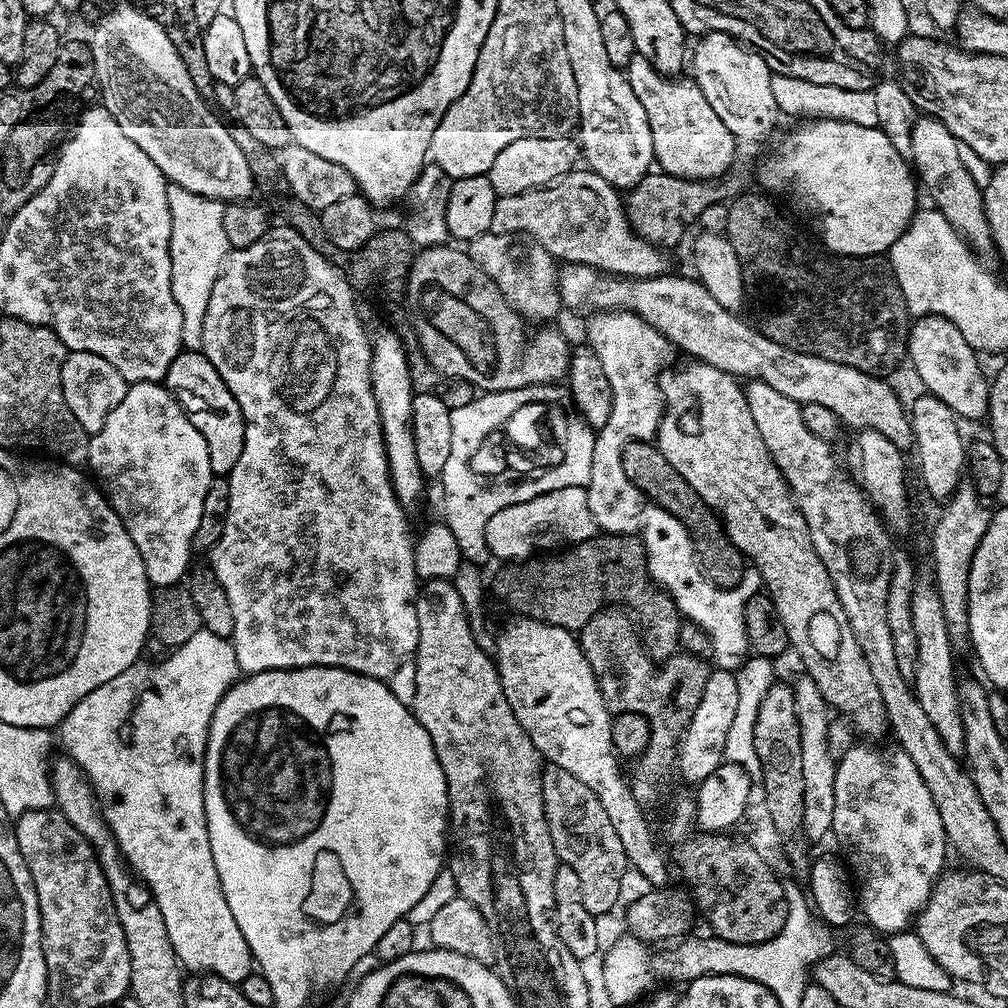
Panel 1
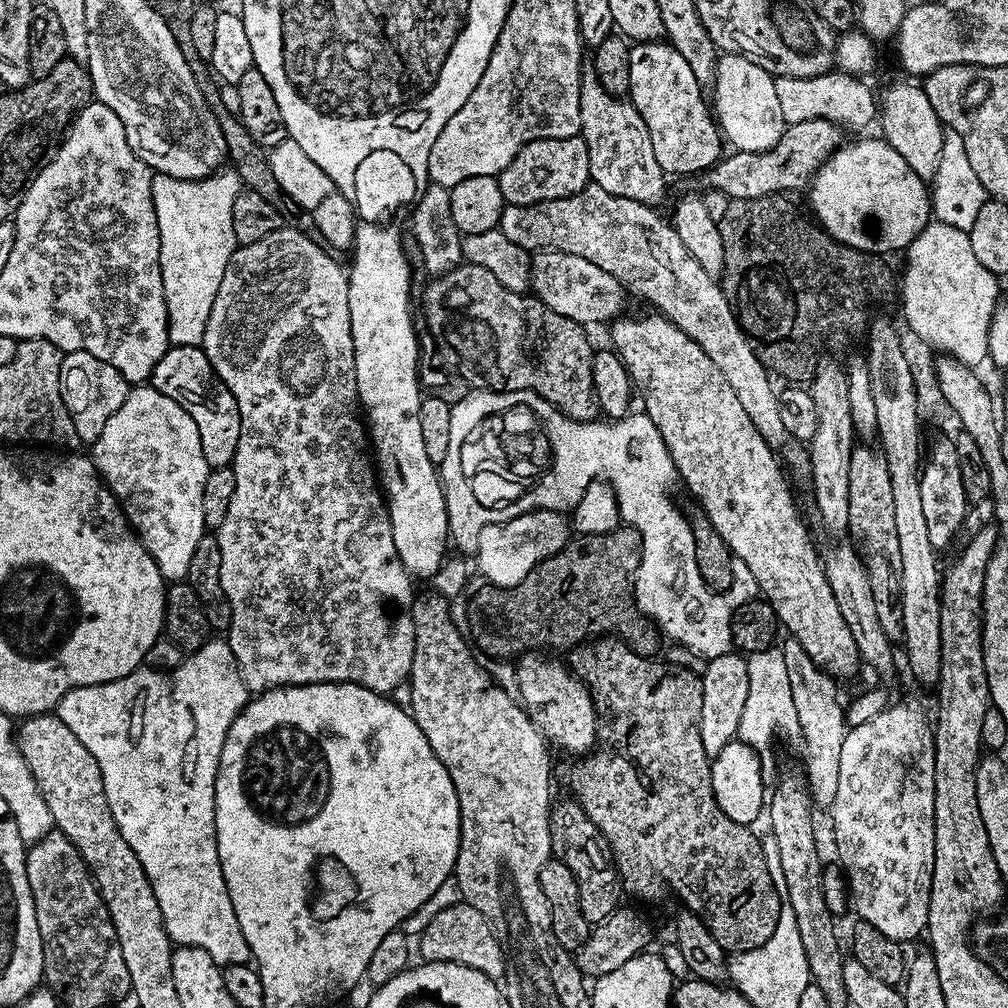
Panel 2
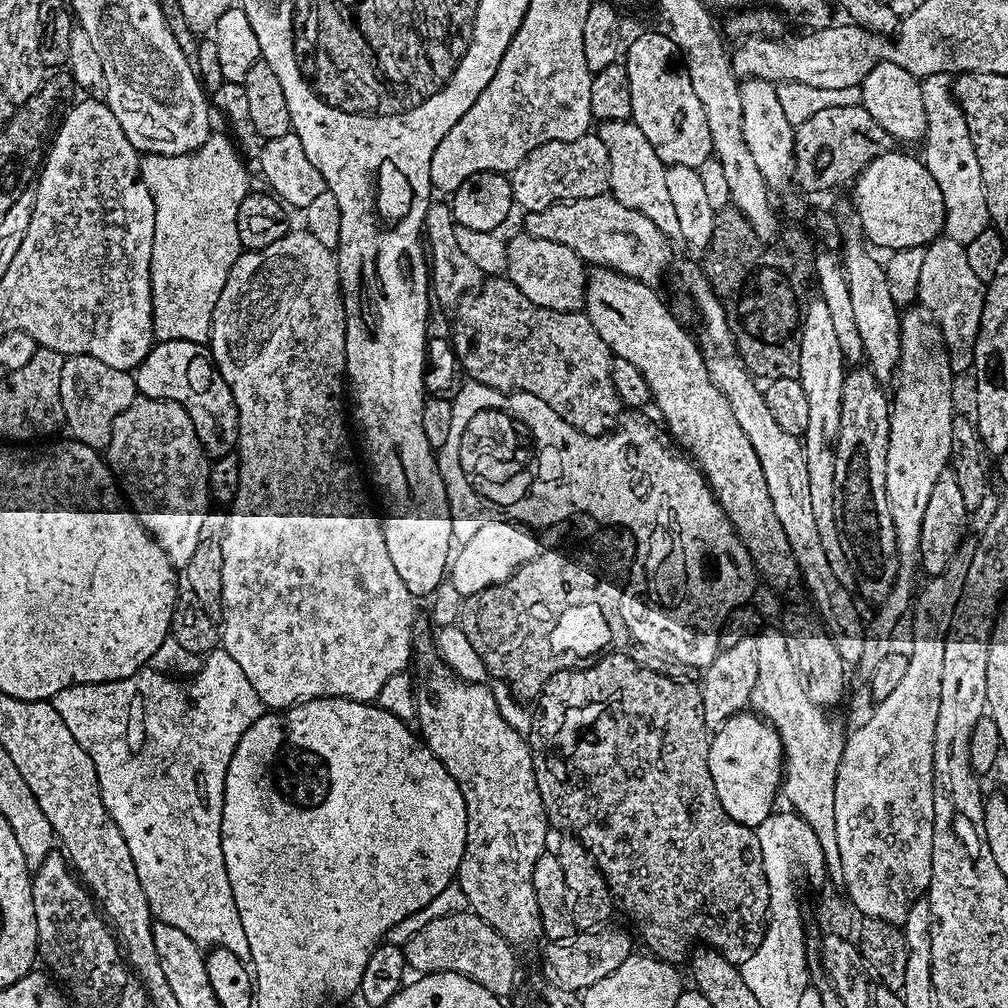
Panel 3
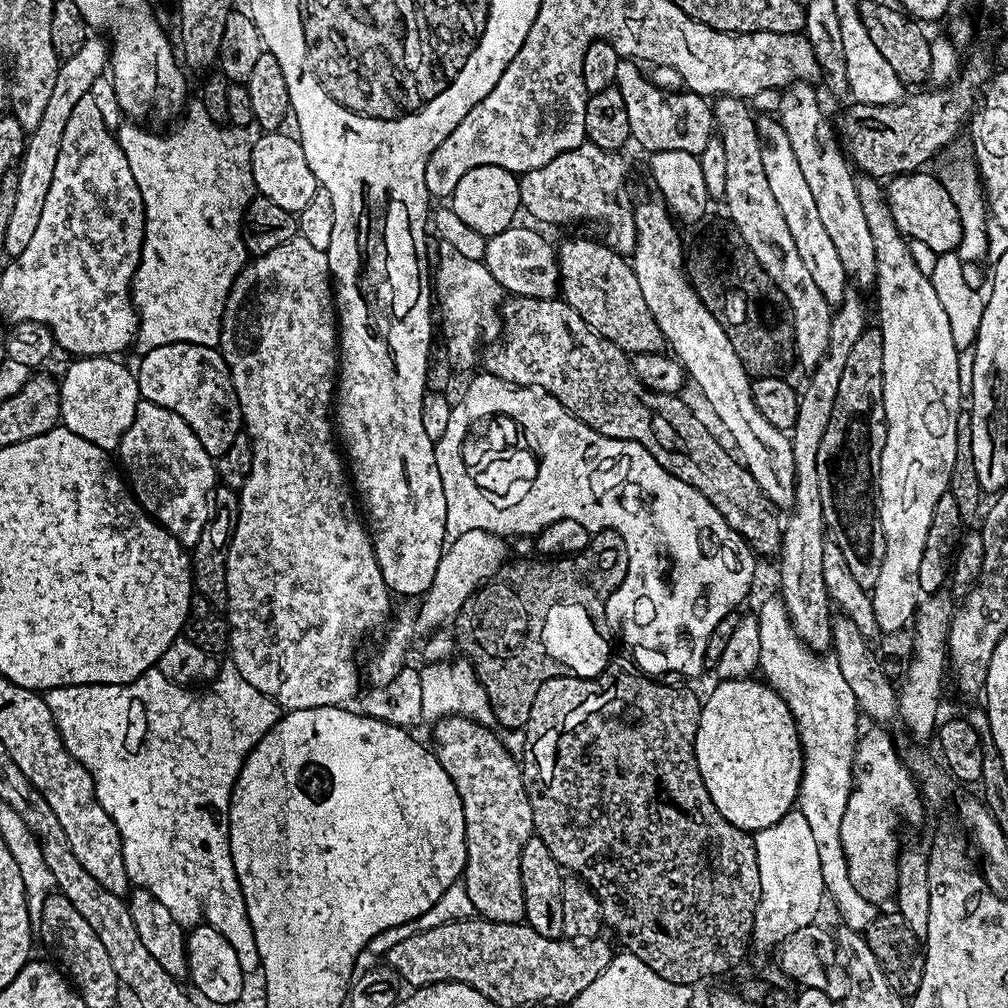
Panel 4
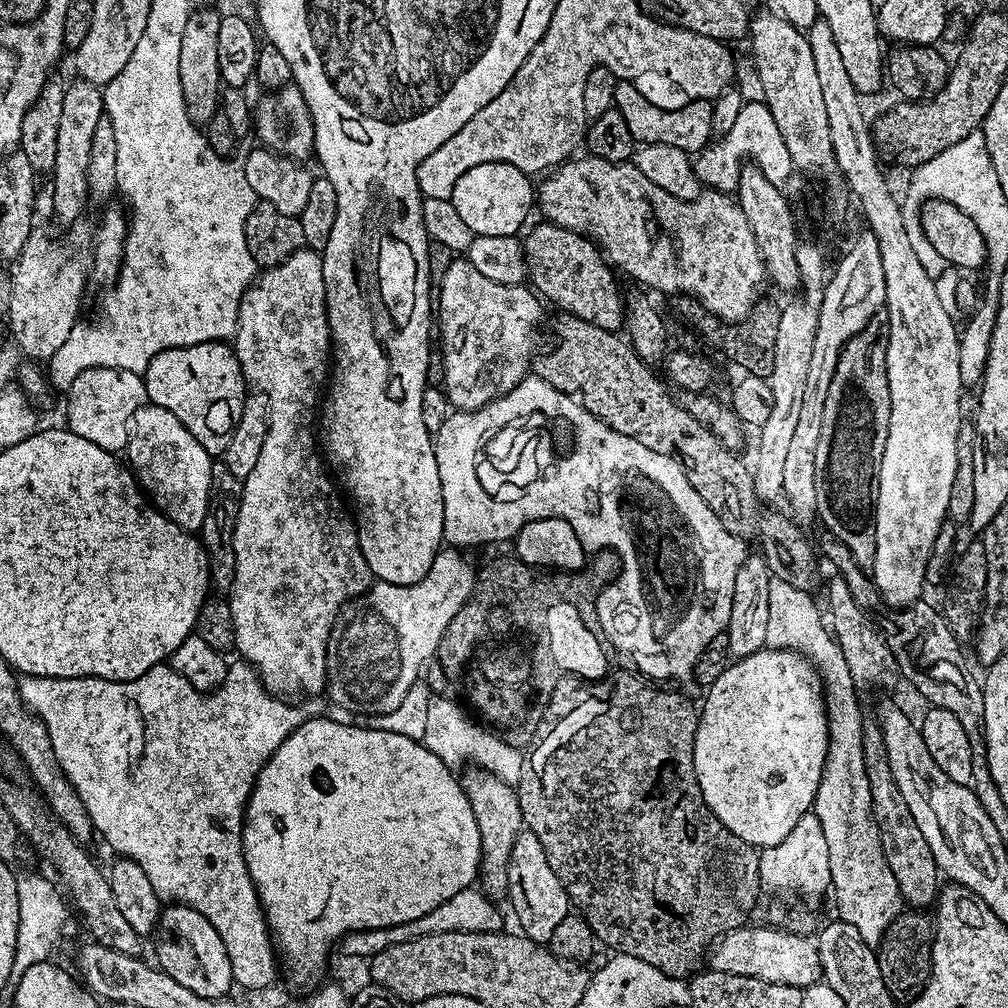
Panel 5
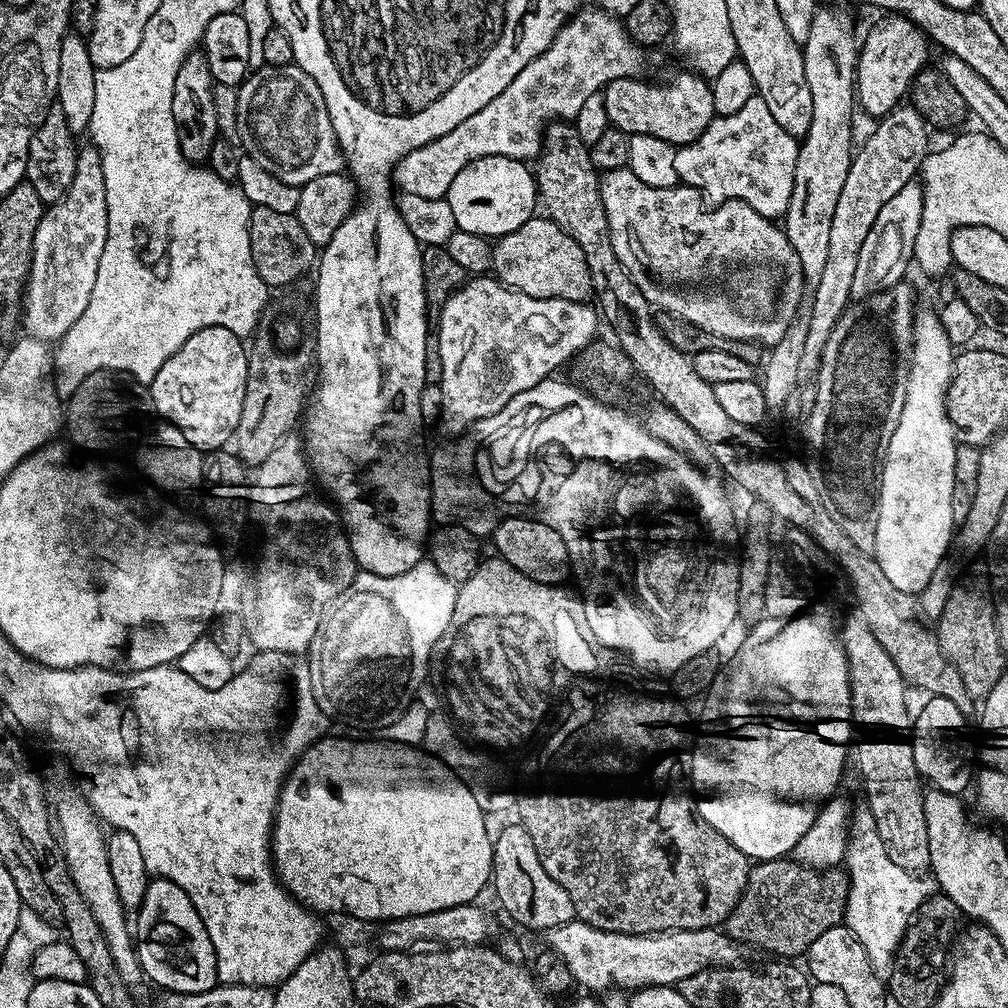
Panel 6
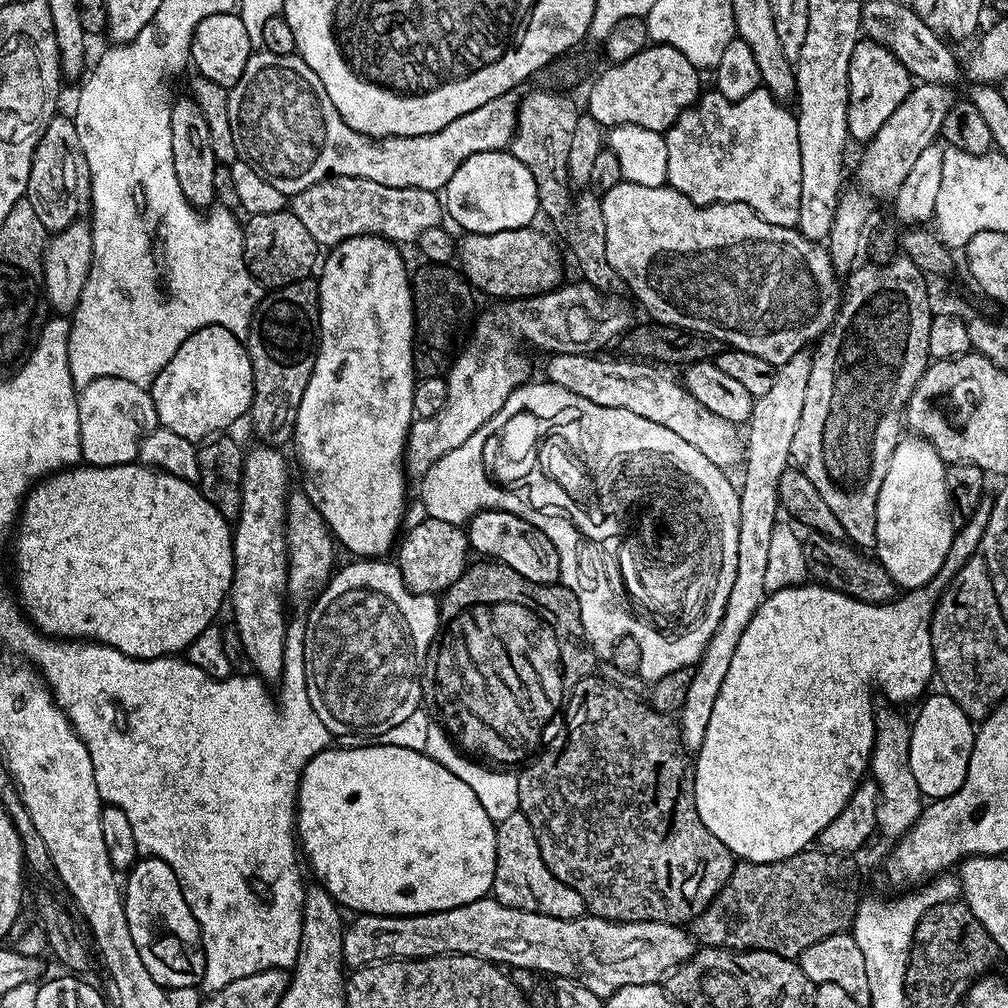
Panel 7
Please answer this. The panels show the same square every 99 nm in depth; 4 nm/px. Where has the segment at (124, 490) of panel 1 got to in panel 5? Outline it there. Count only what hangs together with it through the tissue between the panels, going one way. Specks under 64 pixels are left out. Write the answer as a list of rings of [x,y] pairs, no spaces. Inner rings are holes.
[[[149,402],[132,415],[128,426],[127,456],[136,483],[156,509],[183,532],[199,533],[208,513],[214,460],[206,450],[202,450],[198,438],[194,438],[194,434],[190,434],[190,430],[186,430],[174,414],[170,414],[170,410],[162,410],[157,404]]]

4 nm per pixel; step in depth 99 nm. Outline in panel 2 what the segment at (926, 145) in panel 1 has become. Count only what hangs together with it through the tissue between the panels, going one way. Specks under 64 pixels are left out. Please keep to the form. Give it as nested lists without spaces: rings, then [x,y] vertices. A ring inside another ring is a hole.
[[[916,82],[908,83],[912,84],[892,84],[885,90],[884,97],[882,95],[879,97],[878,125],[880,124],[881,130],[884,131],[881,132],[883,139],[887,140],[890,146],[894,146],[894,150],[898,150],[898,154],[902,154],[902,158],[906,158],[910,170],[914,170],[914,174],[918,174],[918,178],[928,182],[933,179],[935,172],[938,170],[946,129],[940,123],[934,106],[930,106],[930,98],[926,98],[923,87]]]

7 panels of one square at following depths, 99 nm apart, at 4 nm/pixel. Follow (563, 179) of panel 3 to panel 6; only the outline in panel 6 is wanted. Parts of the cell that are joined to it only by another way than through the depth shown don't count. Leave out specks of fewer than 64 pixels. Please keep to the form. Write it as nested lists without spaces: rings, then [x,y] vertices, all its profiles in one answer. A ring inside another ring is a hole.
[[[627,166],[618,170],[610,170],[600,176],[600,206],[603,219],[608,221],[614,254],[618,254],[618,262],[622,262],[622,266],[630,274],[630,278],[636,283],[638,290],[642,290],[646,302],[651,304],[653,309],[669,312],[670,315],[682,318],[704,332],[721,336],[723,340],[751,340],[761,346],[771,346],[782,342],[788,327],[797,323],[796,311],[799,310],[800,303],[803,300],[805,303],[806,300],[806,292],[804,296],[804,288],[806,289],[804,271],[802,270],[802,262],[798,262],[798,254],[794,254],[794,246],[790,246],[788,236],[779,223],[758,214],[758,210],[754,210],[746,202],[721,200],[712,206],[716,208],[704,208],[703,202],[705,203],[702,194],[696,188],[646,186],[646,182],[642,182],[642,178],[638,178],[638,174],[634,174],[632,169]]]

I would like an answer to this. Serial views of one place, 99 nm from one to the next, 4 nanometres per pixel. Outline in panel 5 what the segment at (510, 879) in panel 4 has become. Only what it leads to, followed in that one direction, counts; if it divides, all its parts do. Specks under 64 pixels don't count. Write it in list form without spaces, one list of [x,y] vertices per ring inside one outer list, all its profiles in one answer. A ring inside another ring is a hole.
[[[472,766],[462,776],[464,793],[470,802],[470,810],[474,810],[474,822],[478,822],[480,835],[480,871],[478,884],[484,895],[489,898],[507,897],[508,894],[508,862],[510,850],[514,848],[514,838],[524,828],[524,815],[520,809],[520,800],[516,789],[502,778],[498,778],[485,768]]]

